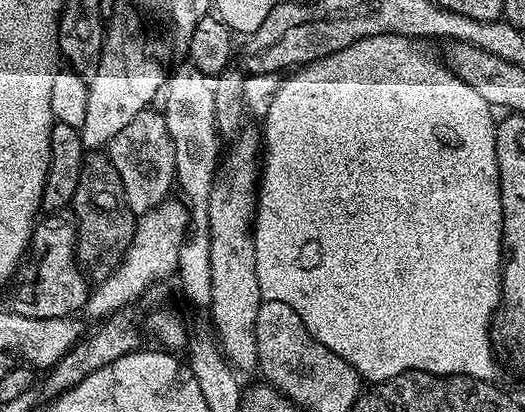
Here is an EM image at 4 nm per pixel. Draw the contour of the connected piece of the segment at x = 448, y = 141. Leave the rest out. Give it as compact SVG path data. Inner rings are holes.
M370 36L370 37L369 37L369 38L365 38L365 39L364 39L364 40L355 40L355 41L353 41L353 43L351 43L351 44L350 44L350 45L349 45L349 46L345 46L345 50L341 50L341 51L340 51L340 52L334 52L334 53L333 53L333 54L329 54L329 55L328 55L328 56L326 56L326 57L325 57L325 58L321 58L321 59L320 59L320 60L315 60L315 61L313 61L313 63L312 63L312 64L305 64L305 65L302 65L302 68L301 68L301 70L295 70L295 71L292 71L292 72L291 72L291 73L290 73L290 75L288 75L288 76L287 76L287 77L286 77L286 79L284 79L284 80L283 80L283 81L282 81L282 83L280 83L280 86L279 86L279 89L278 89L278 90L277 90L277 94L276 94L276 95L275 95L275 97L274 97L274 98L273 98L273 102L269 102L269 110L268 110L268 111L267 111L267 115L266 115L266 116L264 116L264 117L262 117L262 120L261 120L261 139L262 139L262 141L263 141L263 153L262 153L262 156L261 156L261 179L260 179L260 182L259 182L259 191L258 191L258 193L257 193L257 203L256 203L256 205L255 205L255 223L254 223L254 225L253 225L253 231L254 231L254 233L255 233L255 249L256 249L256 250L257 250L257 282L256 282L256 283L255 283L255 286L256 286L256 288L259 288L259 289L260 289L260 290L261 290L261 294L262 294L262 295L263 295L263 298L264 298L264 300L271 300L271 299L276 299L276 300L277 300L277 302L287 302L287 303L288 303L288 304L289 304L289 306L293 306L293 309L294 309L294 310L297 310L297 314L299 314L299 315L300 315L300 316L301 316L301 321L303 321L303 322L304 322L304 324L305 324L305 326L306 326L306 327L307 327L307 328L308 328L308 333L309 333L309 335L311 335L311 336L312 336L312 337L313 337L313 339L315 339L315 340L316 340L316 341L317 341L317 342L319 342L319 343L320 343L320 344L321 344L321 345L322 345L322 346L325 346L325 347L328 347L328 348L329 348L329 350L331 350L331 351L332 351L332 352L333 352L333 353L335 353L335 354L337 354L337 355L339 355L339 356L340 356L340 357L341 357L341 358L343 358L343 359L344 359L344 360L345 360L345 362L349 362L349 363L351 363L351 364L352 364L352 366L354 366L354 367L355 367L355 368L356 368L356 370L357 370L357 371L358 371L358 372L359 372L359 374L360 374L360 376L362 376L362 379L363 379L363 380L364 380L364 381L367 381L367 382L378 382L378 381L380 381L380 380L388 380L388 379L389 379L389 378L393 378L393 377L394 377L394 376L396 376L396 375L397 375L397 374L401 374L401 373L402 373L402 372L431 372L431 373L433 373L433 374L434 374L434 375L435 375L435 376L461 376L461 360L455 360L455 344L463 344L463 320L471 320L471 312L479 312L479 380L485 380L485 381L490 381L490 380L491 380L491 379L492 379L492 377L491 377L491 375L493 375L493 374L494 374L494 372L495 372L495 359L497 359L497 353L496 353L496 351L495 351L495 349L494 349L494 347L493 347L493 345L492 345L492 342L491 342L491 329L492 329L492 327L493 327L493 317L494 317L494 314L495 314L495 309L496 309L496 308L498 308L498 307L499 307L499 305L500 305L500 303L501 303L501 293L502 293L502 290L503 290L503 273L502 273L502 270L503 270L503 262L504 262L504 259L505 259L505 249L504 249L504 247L503 247L503 211L502 211L502 210L501 210L501 198L500 198L500 197L499 197L499 167L498 167L498 166L497 166L497 146L496 146L496 145L495 145L495 125L496 125L496 123L497 123L497 120L496 120L496 117L494 117L494 118L493 118L493 117L491 117L491 112L492 112L492 113L493 113L493 108L492 108L492 105L489 105L489 104L487 104L487 103L486 103L486 102L485 102L485 98L481 98L481 94L477 94L477 90L473 90L473 86L469 86L469 82L461 82L461 78L457 78L457 77L456 77L456 76L455 76L455 73L454 73L454 72L452 72L452 71L451 71L451 69L450 69L450 68L448 68L448 67L446 67L446 66L444 66L444 65L443 65L443 64L442 64L442 63L440 63L440 61L439 61L439 60L438 60L438 59L436 59L436 60L437 60L437 61L435 61L435 60L434 60L434 58L433 58L433 57L431 57L431 56L426 56L426 54L425 54L425 53L423 53L423 52L422 52L422 50L421 50L421 49L419 49L419 48L414 48L414 46L413 46L413 45L411 45L411 44L414 44L414 43L412 43L412 41L411 41L411 40L410 40L410 39L408 39L408 37L405 37L405 36Z

